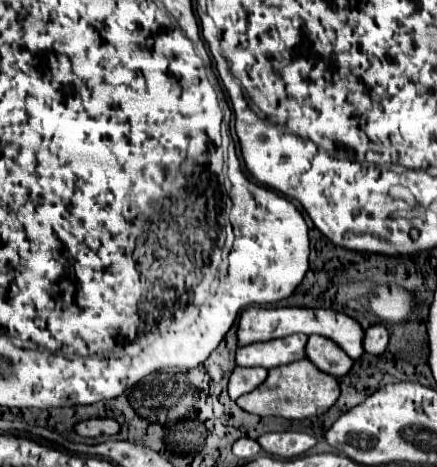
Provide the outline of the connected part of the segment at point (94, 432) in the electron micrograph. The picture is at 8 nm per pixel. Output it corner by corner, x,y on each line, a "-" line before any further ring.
94,418
94,420
84,420
76,426
76,432
80,436
86,436
86,438
112,438
120,432
120,424
114,420
114,418

